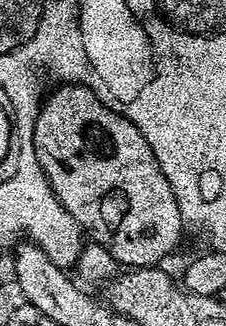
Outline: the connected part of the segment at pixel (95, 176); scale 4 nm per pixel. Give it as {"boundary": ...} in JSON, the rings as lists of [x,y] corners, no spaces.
{"boundary":[[[81,83],[58,85],[53,89],[55,91],[51,95],[49,92],[43,98],[38,109],[36,125],[34,126],[34,152],[42,167],[42,172],[48,177],[50,188],[54,190],[54,195],[60,201],[60,205],[64,205],[64,208],[72,213],[72,217],[79,223],[83,232],[93,242],[106,249],[115,262],[123,268],[137,269],[161,264],[163,262],[161,259],[168,258],[177,249],[178,242],[182,239],[182,231],[184,232],[184,224],[180,209],[176,205],[176,197],[172,193],[172,185],[168,185],[168,177],[164,177],[164,173],[156,161],[156,153],[152,153],[152,149],[148,149],[148,141],[144,141],[140,129],[136,129],[136,125],[132,125],[132,121],[128,121],[120,113],[108,109],[108,105],[104,105],[92,89],[83,87]]]}

